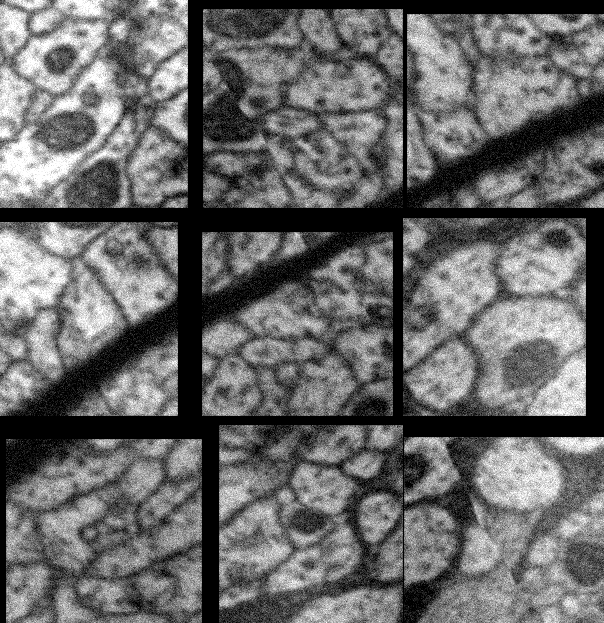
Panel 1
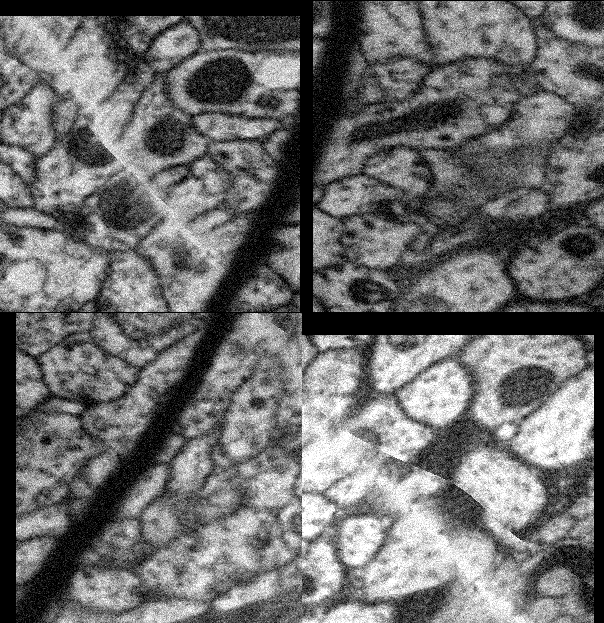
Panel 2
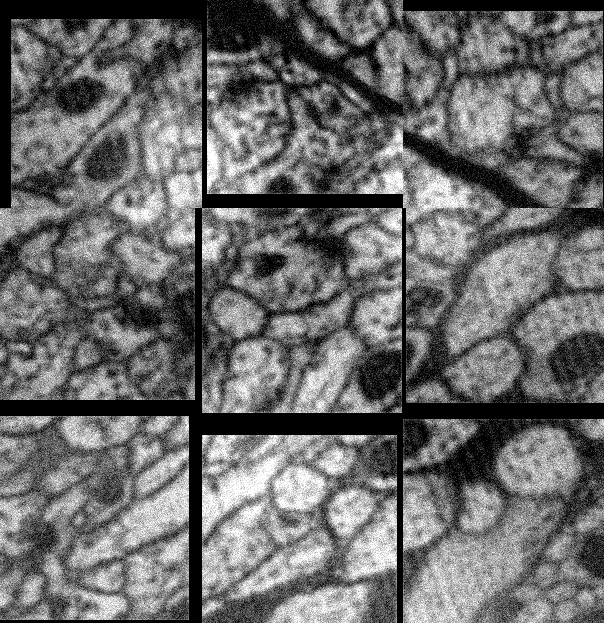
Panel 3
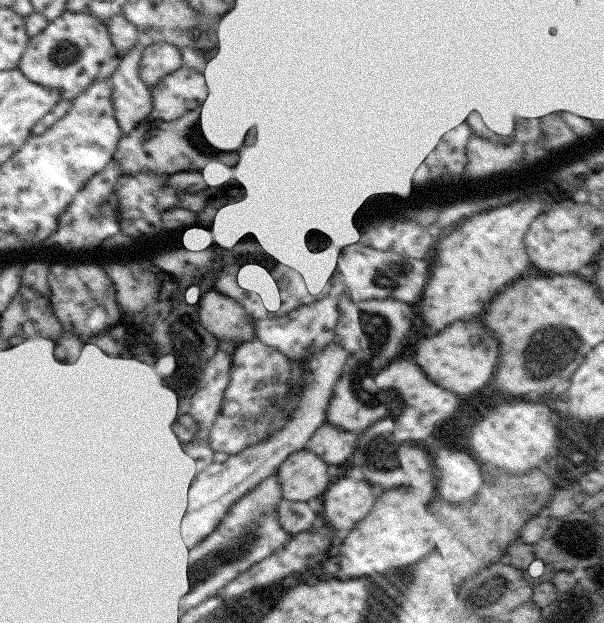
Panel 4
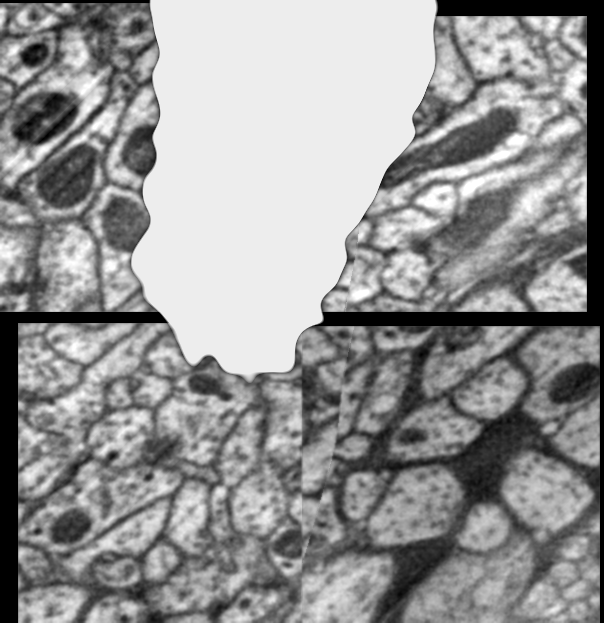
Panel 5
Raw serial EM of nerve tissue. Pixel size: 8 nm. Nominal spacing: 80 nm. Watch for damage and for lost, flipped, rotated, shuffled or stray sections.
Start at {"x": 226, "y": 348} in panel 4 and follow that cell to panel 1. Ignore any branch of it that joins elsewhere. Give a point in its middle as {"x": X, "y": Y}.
{"x": 187, "y": 458}

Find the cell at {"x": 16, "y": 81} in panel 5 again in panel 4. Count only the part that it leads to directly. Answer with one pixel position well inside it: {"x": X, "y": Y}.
{"x": 78, "y": 49}

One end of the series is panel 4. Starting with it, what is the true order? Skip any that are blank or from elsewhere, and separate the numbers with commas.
4, 3, 1, 2, 5

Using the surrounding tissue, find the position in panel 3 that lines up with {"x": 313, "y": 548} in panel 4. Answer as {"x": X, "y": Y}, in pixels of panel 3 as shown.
{"x": 309, "y": 557}

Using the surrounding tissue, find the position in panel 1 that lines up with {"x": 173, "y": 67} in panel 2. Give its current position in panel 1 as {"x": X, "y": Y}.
{"x": 179, "y": 94}

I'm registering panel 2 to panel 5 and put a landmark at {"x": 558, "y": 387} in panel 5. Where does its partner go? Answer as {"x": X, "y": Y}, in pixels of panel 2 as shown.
{"x": 511, "y": 391}

